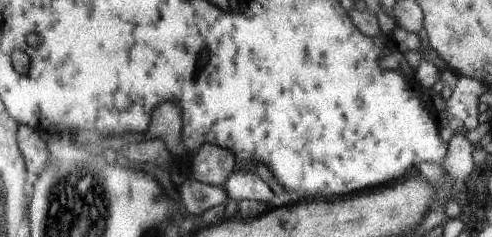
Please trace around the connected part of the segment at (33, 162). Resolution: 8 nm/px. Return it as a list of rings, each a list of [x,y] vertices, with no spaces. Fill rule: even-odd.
[[[24,123],[18,124],[16,141],[18,142],[18,147],[24,158],[28,173],[38,177],[38,173],[44,167],[44,163],[47,163],[49,159],[46,143],[40,139],[36,129],[26,127]]]

